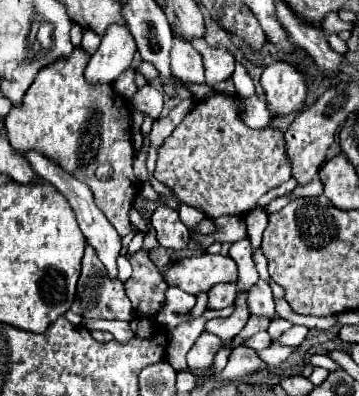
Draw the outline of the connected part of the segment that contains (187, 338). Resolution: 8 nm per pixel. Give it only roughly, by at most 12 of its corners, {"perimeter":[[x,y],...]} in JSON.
{"perimeter":[[234,306],[206,310],[192,322],[170,330],[166,360],[176,372],[186,370],[186,354],[204,324],[212,318],[226,318]]}

